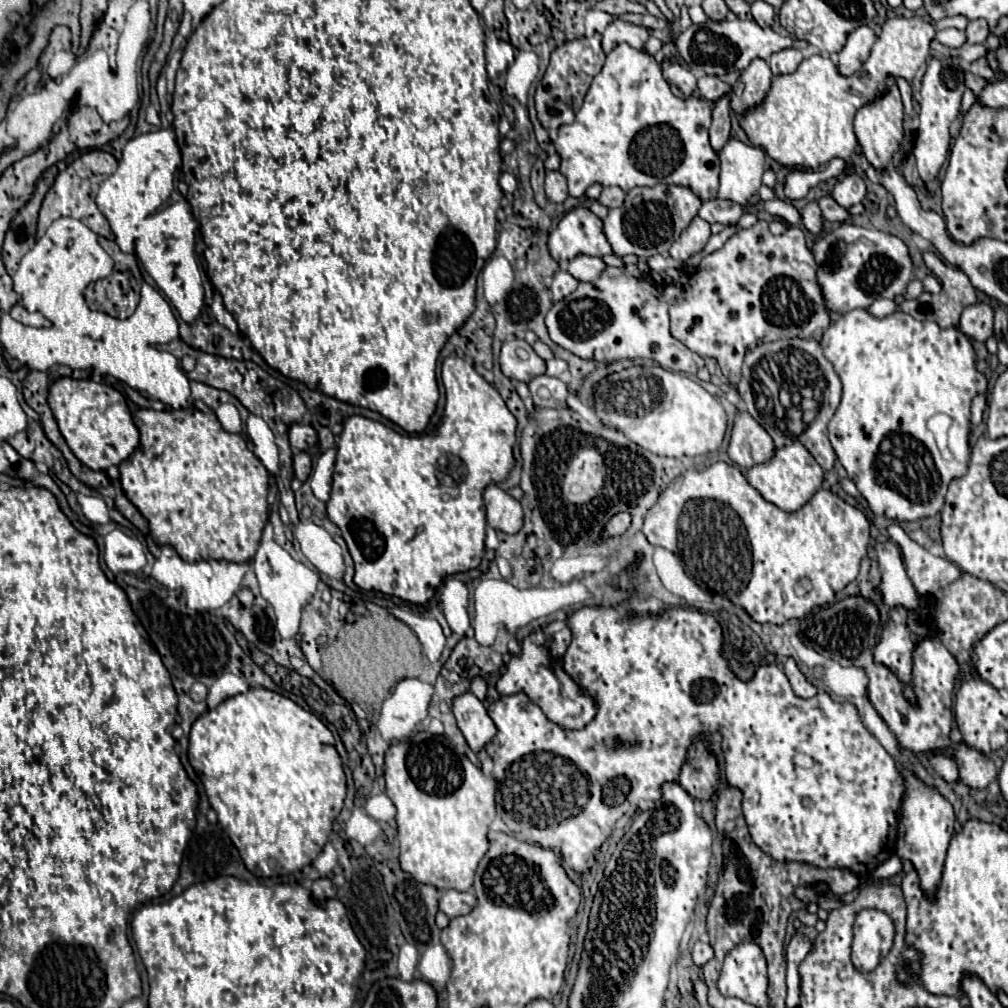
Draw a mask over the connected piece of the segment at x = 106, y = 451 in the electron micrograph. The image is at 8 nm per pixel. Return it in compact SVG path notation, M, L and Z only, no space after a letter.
M59 378L49 390L49 406L71 452L91 470L107 470L127 460L139 446L139 430L121 392L91 379Z

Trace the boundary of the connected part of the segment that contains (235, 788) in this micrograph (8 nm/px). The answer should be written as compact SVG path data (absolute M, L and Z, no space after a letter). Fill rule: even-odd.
M265 688L227 698L197 718L189 736L189 762L205 786L221 828L239 850L247 870L259 878L291 874L311 864L329 840L347 792L331 730L315 714Z

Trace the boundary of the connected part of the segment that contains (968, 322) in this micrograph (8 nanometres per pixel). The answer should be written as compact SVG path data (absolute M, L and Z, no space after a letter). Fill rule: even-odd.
M973 304L973 306L965 308L957 330L977 342L985 342L987 338L991 338L993 336L993 310L991 310L991 306L989 304Z

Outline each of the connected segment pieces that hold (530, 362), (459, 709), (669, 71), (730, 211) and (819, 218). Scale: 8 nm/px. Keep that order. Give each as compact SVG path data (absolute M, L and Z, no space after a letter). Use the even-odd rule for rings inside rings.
M513 340L505 342L501 348L501 358L499 358L501 370L507 378L519 380L519 382L529 382L535 376L545 374L545 360L535 354L535 350L525 342L525 340ZM519 350L525 350L527 356L519 356Z
M471 692L453 700L453 714L457 718L459 730L463 732L473 752L483 750L497 734L497 728L489 718L485 706Z
M663 62L663 78L671 86L671 92L683 100L689 98L697 88L697 78L689 72L687 66L681 66L677 62Z
M709 200L709 202L703 202L701 210L699 210L699 216L703 220L707 220L709 224L735 224L743 214L743 208L739 204L733 204L731 200Z
M809 202L801 214L803 218L803 226L811 232L811 234L819 234L823 230L823 214L817 206L817 202Z

